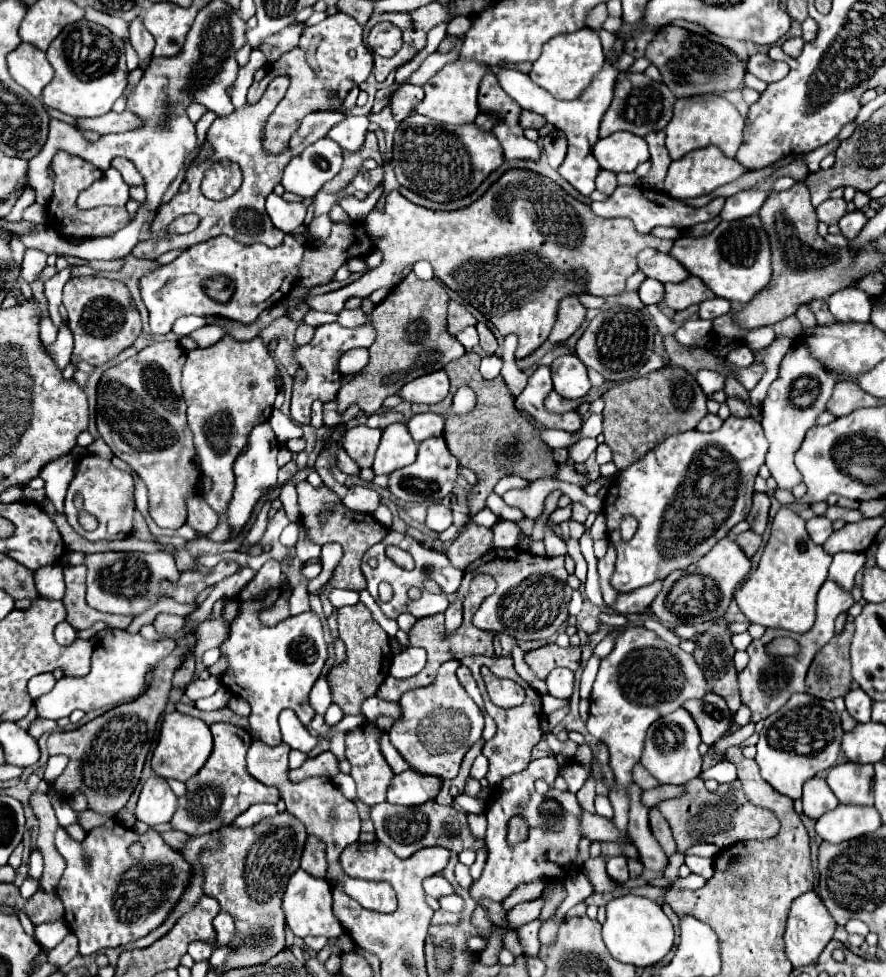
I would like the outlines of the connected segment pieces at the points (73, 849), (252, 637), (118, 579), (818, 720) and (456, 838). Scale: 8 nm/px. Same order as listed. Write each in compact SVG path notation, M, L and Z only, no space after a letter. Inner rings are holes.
M115 818L89 830L81 842L75 842L63 827L59 827L55 846L67 862L57 886L57 896L67 914L73 914L69 928L79 938L79 954L85 956L133 942L155 930L179 900L191 872L191 866L179 852L163 842L159 832L147 830L137 836L131 828L117 824ZM133 840L145 846L141 860L131 858L127 852Z
M265 562L255 578L239 592L239 614L231 622L229 638L221 644L221 654L225 654L229 660L229 668L221 676L221 684L231 694L241 696L251 704L249 726L259 736L259 740L269 746L277 746L281 742L281 730L277 724L281 710L291 708L303 724L311 722L315 712L309 706L307 694L327 660L327 644L323 640L321 620L315 612L289 616L275 628L265 626L259 620L259 612L275 604L283 586L285 582L281 580L281 562Z
M101 552L87 554L87 604L99 612L123 614L123 616L139 616L145 610L153 608L159 600L169 598L161 596L161 584L167 580L173 586L179 580L179 570L175 566L175 558L169 552Z
M793 694L789 702L769 718L759 732L757 764L761 776L781 794L797 800L805 780L821 770L829 770L841 752L841 718L831 700L821 700L809 694Z
M435 800L425 802L421 806L395 806L389 802L381 802L371 808L371 820L375 824L377 840L389 846L399 858L409 858L411 854L427 846L447 848L457 854L467 848L479 848L479 842L471 836L465 814L455 810L453 806L441 806Z

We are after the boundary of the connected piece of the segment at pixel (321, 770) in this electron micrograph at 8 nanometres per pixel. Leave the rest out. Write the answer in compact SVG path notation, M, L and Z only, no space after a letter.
M321 752L315 758L307 758L305 764L297 770L291 770L291 780L299 782L311 776L325 776L325 778L333 778L339 774L339 760L331 754L331 752Z

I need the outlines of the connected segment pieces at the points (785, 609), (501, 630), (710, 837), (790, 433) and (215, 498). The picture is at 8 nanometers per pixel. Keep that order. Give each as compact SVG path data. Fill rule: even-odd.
M781 506L773 520L771 536L759 566L735 592L735 600L749 622L765 628L783 628L803 634L815 622L815 596L821 584L827 580L829 564L831 556L809 538L805 520L789 506Z
M507 548L505 556L497 556L493 560L477 558L465 570L465 578L459 588L459 598L445 610L445 630L455 632L461 626L463 610L461 602L467 596L467 582L479 572L493 574L497 580L497 590L487 596L481 608L475 614L475 624L481 630L491 630L497 634L509 634L515 640L547 640L551 638L561 624L567 620L567 608L571 602L573 588L567 584L567 570L563 566L563 556L547 558L547 556L533 556L519 548Z
M735 780L731 784L721 784L713 794L705 790L705 786L697 786L695 782L685 786L683 798L669 798L657 804L659 812L665 816L665 820L671 826L673 838L677 842L677 852L685 852L689 846L697 842L709 842L719 848L733 846L735 842L743 840L765 840L769 836L775 836L779 830L779 820L773 816L773 812L753 806L743 788L741 782ZM687 794L687 796L685 796ZM707 838L707 840L697 840Z
M797 338L795 344L791 346L791 350L785 354L781 366L779 366L779 376L777 380L769 386L767 398L763 400L763 430L765 430L765 438L769 440L769 452L765 456L765 466L771 470L771 476L777 482L777 488L783 490L793 490L797 484L801 484L801 472L797 470L793 458L795 452L799 450L805 434L809 428L813 428L817 424L819 414L825 412L827 400L831 398L833 386L837 382L837 376L827 372L817 360L813 360L807 352L807 348L803 346L803 340ZM791 400L815 400L809 408L797 408L795 404L791 404Z
M227 336L215 346L187 352L181 380L183 398L187 404L187 420L193 432L199 468L213 480L213 488L209 494L205 494L205 500L219 516L217 528L209 534L209 538L215 542L229 538L225 514L233 494L233 462L247 444L251 428L259 424L261 418L267 420L271 416L277 396L277 384L273 382L275 374L275 360L259 336L249 342L235 342Z

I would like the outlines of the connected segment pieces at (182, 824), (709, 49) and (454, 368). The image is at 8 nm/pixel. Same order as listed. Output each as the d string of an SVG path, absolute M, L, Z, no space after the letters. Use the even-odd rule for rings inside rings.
M211 724L215 738L213 752L205 766L187 782L187 796L179 798L179 808L171 818L171 826L185 834L215 832L221 824L231 824L249 806L259 802L275 804L279 800L277 788L269 788L247 772L247 750L253 742L245 728L233 724Z
M663 26L645 50L645 58L651 60L661 72L663 84L677 96L699 96L699 94L725 94L743 84L747 74L747 62L739 60L729 48L711 42L707 36L693 34L681 26Z
M465 352L459 360L453 360L445 366L445 372L451 380L449 396L433 406L427 404L413 404L413 414L417 412L435 412L435 414L447 414L451 396L457 392L461 384L469 384L477 392L477 408L467 416L447 416L443 438L447 442L449 452L459 460L463 468L471 468L479 476L479 484L473 486L469 494L469 508L471 514L477 514L485 508L485 500L491 494L493 486L499 478L515 474L529 482L539 478L557 478L557 462L553 460L553 450L541 440L539 428L533 426L517 408L515 398L511 396L503 376L497 376L493 380L485 380L479 374L479 354Z

